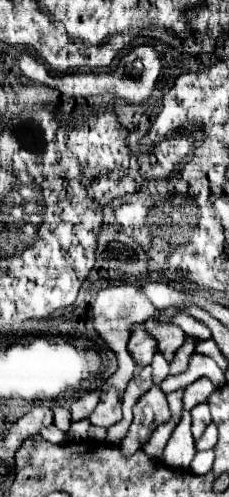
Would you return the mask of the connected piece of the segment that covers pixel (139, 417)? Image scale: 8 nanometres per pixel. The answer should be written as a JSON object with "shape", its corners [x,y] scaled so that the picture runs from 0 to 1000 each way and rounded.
{"shape":[[[659,779],[581,819],[581,851],[528,887],[537,911],[581,915],[607,899],[624,899],[668,863],[738,847],[738,835],[721,791],[703,791],[694,779]]]}

